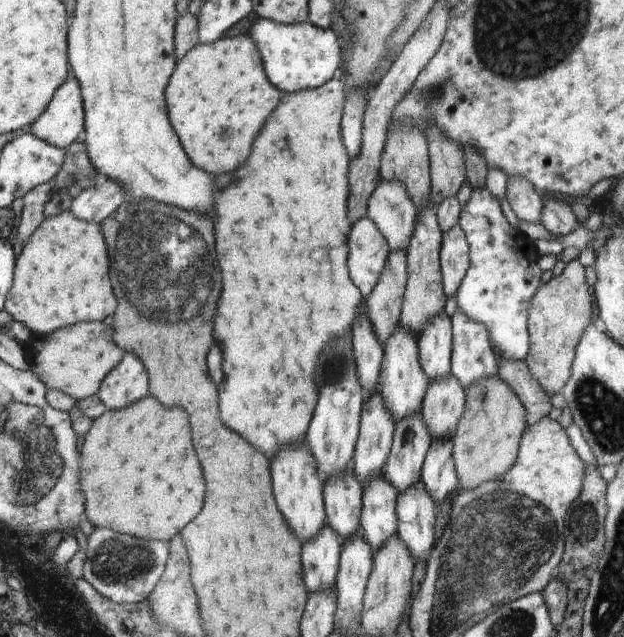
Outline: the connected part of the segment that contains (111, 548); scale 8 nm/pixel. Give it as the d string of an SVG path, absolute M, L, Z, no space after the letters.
M96 529L88 536L88 546L85 550L87 558L83 565L83 578L101 596L107 597L119 604L137 604L146 601L158 583L165 570L169 556L169 544L162 540L145 540L137 537L128 537L116 533L112 529Z

